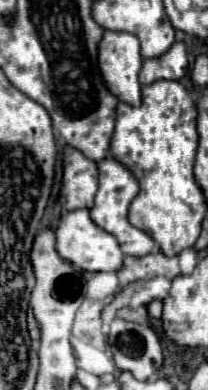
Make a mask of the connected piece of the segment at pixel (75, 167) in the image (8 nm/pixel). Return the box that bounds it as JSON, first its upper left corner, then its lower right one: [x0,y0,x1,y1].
[56,148,98,212]

